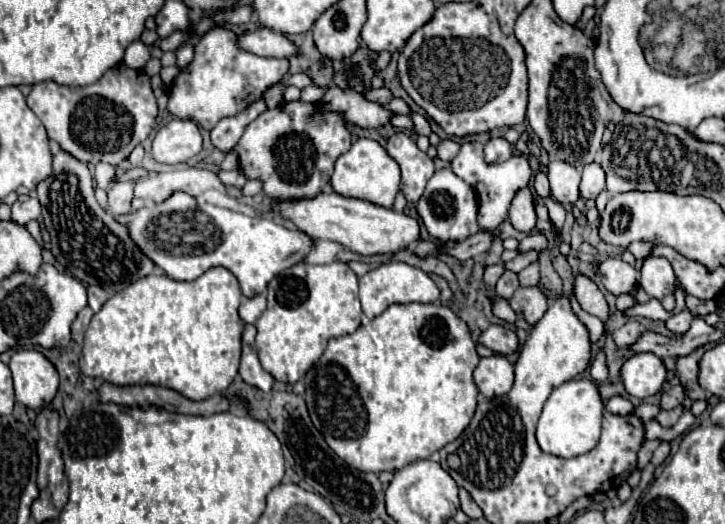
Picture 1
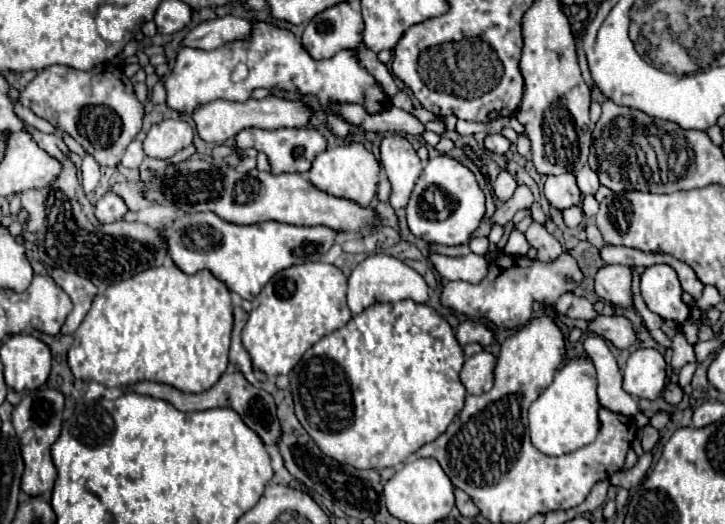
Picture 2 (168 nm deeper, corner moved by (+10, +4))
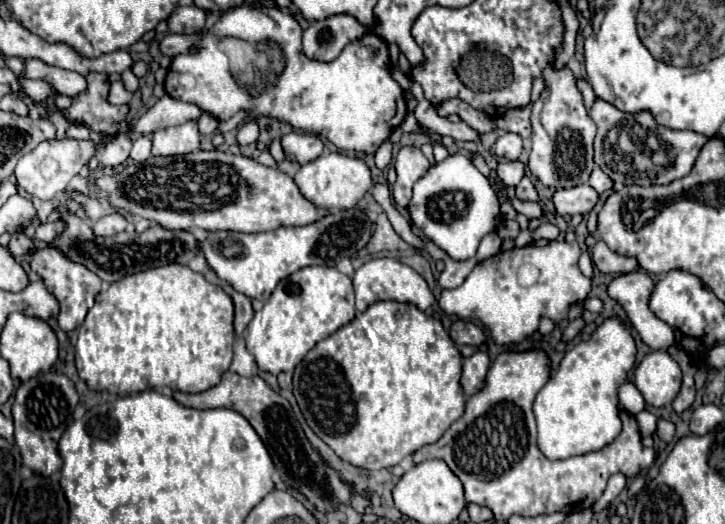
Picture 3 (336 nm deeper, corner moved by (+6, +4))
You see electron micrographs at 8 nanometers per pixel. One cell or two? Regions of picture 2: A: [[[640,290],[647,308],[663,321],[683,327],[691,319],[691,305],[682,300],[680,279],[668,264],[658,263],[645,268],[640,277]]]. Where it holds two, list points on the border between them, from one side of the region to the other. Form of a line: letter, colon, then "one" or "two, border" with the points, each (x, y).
A: one

